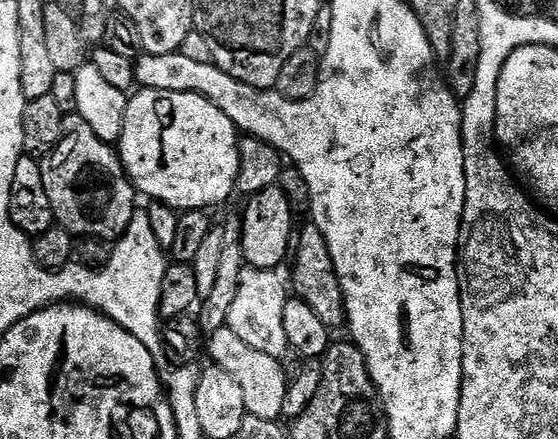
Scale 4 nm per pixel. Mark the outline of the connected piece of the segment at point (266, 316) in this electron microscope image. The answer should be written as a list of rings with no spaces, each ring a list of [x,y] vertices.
[[[243,266],[236,301],[232,301],[232,313],[228,313],[228,326],[236,337],[240,337],[240,341],[244,341],[244,345],[252,345],[252,349],[260,349],[260,353],[268,353],[268,357],[281,360],[282,354],[288,351],[288,337],[284,337],[284,305],[288,298],[288,283],[278,274],[277,270]]]

